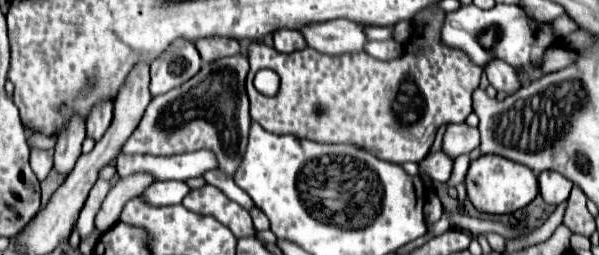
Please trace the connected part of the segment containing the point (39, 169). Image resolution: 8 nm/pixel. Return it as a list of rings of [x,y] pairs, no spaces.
[[[30,148],[30,166],[32,166],[32,172],[36,174],[38,180],[44,180],[50,174],[50,170],[52,170],[52,156],[54,156],[54,150]]]

